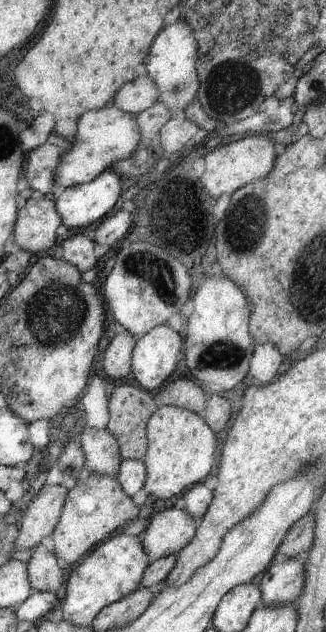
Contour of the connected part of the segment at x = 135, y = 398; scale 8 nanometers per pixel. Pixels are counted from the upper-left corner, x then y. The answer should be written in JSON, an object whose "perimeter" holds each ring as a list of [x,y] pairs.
{"perimeter":[[[128,383],[118,385],[111,392],[108,404],[110,419],[108,430],[120,443],[121,456],[125,460],[142,460],[147,450],[147,421],[158,407],[154,403],[154,394],[146,388],[133,387]]]}

